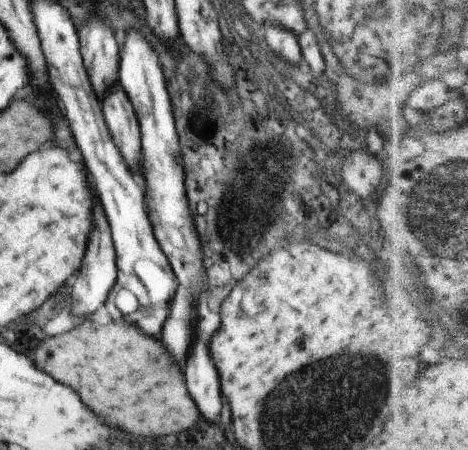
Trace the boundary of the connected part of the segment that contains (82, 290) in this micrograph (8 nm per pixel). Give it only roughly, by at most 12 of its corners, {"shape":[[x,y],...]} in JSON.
{"shape":[[94,206],[94,232],[70,288],[70,312],[87,318],[117,279],[108,220]]}

